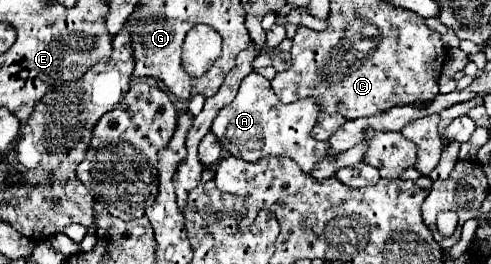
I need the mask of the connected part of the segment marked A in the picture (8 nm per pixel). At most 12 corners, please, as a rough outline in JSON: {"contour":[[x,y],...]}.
{"contour":[[250,73],[212,133],[230,155],[294,159],[304,173],[328,157],[310,135],[320,107],[284,105]]}

